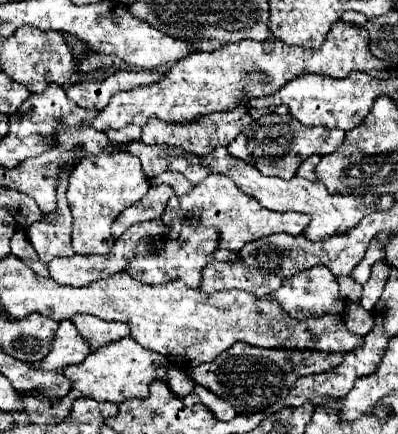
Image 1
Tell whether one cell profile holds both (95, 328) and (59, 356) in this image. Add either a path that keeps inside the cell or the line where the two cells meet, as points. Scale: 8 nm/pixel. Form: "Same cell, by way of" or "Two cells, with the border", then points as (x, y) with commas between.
Two cells, with the border (71, 320), (76, 325), (76, 328), (83, 334), (83, 337), (87, 339), (87, 341), (91, 344), (91, 347), (94, 348)

